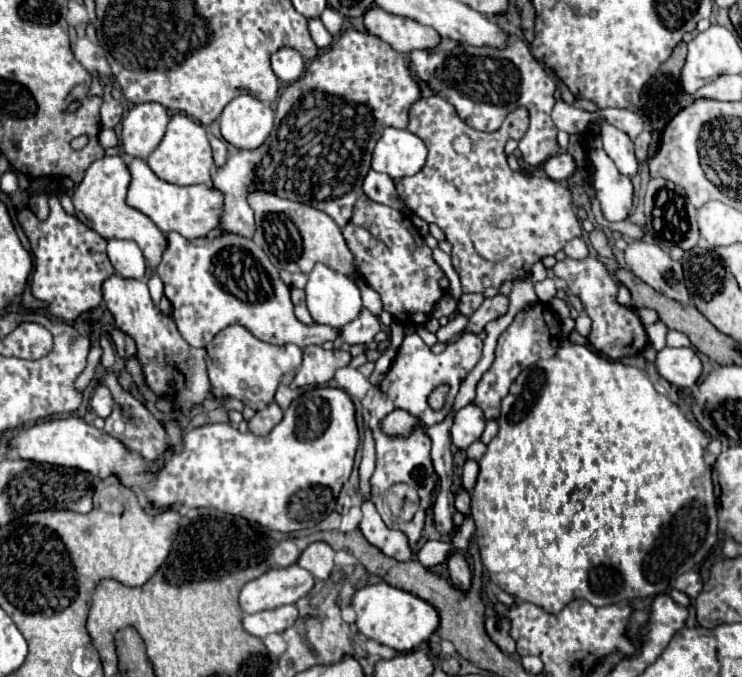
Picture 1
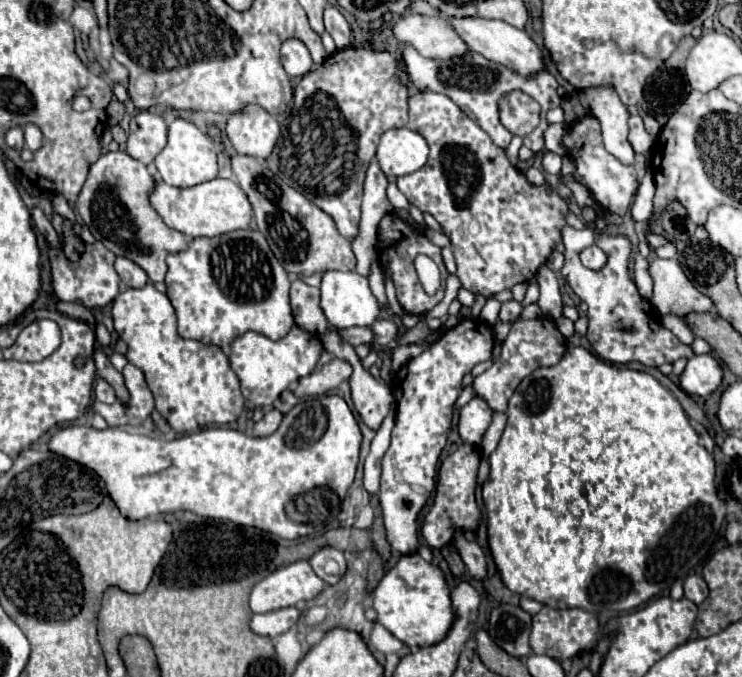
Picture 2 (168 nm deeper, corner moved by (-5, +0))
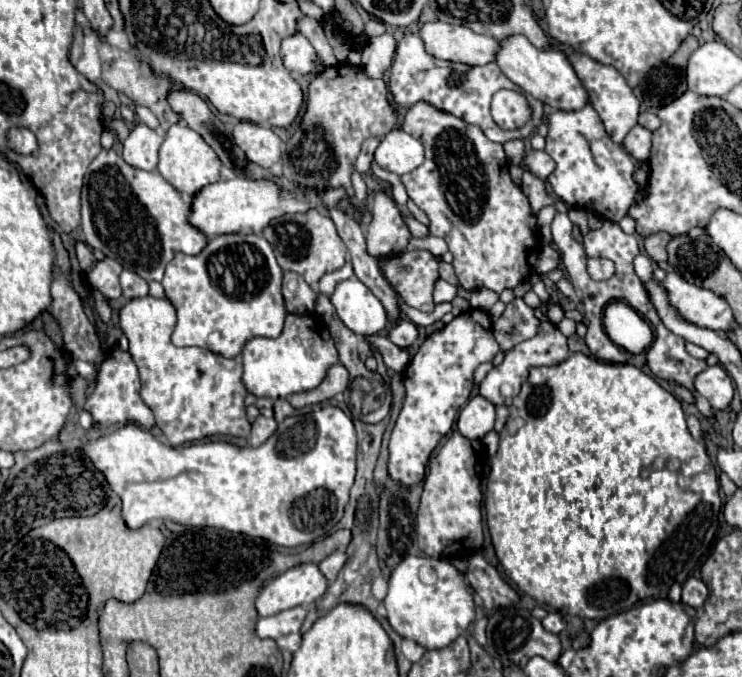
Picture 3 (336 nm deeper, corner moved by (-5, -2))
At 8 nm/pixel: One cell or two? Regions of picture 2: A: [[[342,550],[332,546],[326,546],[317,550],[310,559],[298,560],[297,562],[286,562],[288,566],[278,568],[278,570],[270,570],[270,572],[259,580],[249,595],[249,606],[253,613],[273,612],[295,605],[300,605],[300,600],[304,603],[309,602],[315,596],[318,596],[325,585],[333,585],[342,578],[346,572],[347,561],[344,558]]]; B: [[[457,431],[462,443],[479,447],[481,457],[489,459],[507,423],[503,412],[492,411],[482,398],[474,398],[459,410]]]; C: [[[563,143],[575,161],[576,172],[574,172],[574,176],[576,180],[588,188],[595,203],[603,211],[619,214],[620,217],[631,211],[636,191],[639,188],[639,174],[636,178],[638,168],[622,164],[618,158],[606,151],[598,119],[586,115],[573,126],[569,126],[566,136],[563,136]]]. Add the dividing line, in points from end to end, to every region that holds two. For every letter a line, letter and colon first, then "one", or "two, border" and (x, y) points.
A: two, border (308, 559), (307, 561), (313, 571), (326, 583)
B: two, border (493, 411), (491, 422), (483, 433), (479, 446)
C: one

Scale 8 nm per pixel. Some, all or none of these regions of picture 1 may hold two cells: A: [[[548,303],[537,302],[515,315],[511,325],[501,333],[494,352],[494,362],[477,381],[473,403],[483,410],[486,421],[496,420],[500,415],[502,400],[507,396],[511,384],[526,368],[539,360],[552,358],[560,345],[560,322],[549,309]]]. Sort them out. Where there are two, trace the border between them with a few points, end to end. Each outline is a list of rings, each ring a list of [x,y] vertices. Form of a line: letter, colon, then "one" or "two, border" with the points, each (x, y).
A: one

